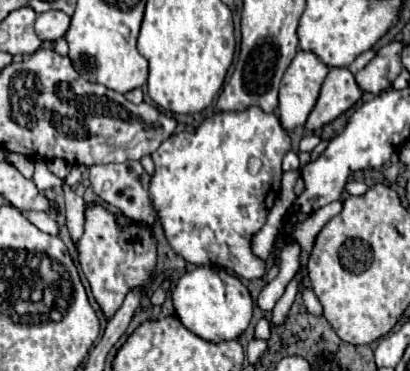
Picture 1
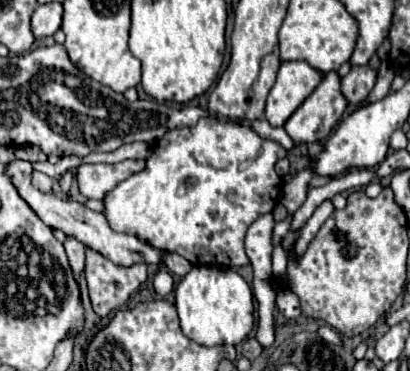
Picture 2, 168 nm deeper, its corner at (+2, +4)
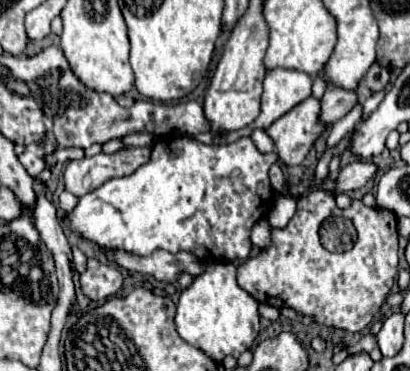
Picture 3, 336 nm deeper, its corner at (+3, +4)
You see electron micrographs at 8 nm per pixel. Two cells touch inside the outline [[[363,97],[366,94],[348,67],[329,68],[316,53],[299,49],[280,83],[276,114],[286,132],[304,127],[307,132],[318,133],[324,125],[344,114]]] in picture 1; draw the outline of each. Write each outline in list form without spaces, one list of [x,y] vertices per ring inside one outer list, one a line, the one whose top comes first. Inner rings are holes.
[[[298,50],[294,60],[286,69],[279,87],[279,105],[276,114],[280,118],[286,132],[291,129],[304,127],[316,102],[326,78],[329,67],[312,51]]]
[[[331,67],[328,75],[322,84],[316,106],[312,109],[312,113],[308,116],[304,128],[307,132],[319,132],[327,123],[331,123],[337,117],[344,114],[348,109],[352,108],[357,101],[366,97],[365,92],[360,85],[356,83],[355,74],[348,67]]]

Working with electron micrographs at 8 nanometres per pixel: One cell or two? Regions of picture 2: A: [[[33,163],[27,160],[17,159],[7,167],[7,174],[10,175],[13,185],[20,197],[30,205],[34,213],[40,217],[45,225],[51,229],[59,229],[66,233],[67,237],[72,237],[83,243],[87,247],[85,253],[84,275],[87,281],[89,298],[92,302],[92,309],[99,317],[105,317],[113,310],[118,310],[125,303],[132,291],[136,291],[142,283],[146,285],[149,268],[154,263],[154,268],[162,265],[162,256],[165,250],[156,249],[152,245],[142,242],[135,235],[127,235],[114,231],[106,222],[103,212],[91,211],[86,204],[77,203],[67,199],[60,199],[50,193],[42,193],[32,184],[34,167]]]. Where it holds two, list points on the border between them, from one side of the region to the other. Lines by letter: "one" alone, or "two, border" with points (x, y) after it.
A: two, border (87, 249), (91, 248), (122, 266), (143, 262), (149, 267)

